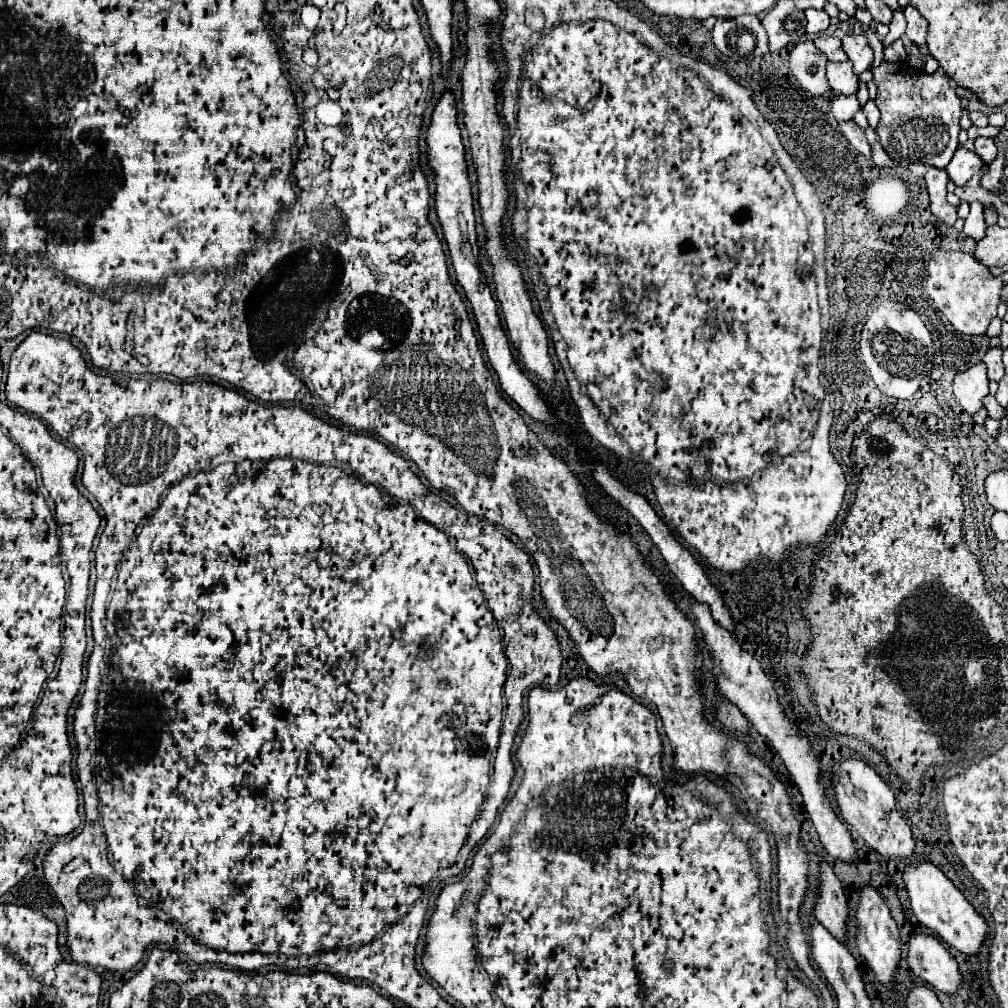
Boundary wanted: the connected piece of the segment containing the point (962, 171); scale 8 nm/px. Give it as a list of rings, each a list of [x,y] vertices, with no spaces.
[[[960,147],[960,149],[954,153],[950,165],[946,165],[946,173],[948,173],[948,177],[950,177],[950,181],[952,181],[954,185],[962,187],[962,185],[966,185],[966,181],[968,181],[974,173],[980,171],[980,167],[982,167],[982,159],[980,159],[976,153],[968,151],[966,147]]]

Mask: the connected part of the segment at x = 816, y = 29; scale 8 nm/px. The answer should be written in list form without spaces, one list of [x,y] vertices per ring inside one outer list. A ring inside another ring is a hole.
[[[806,9],[806,19],[808,19],[808,25],[806,25],[806,33],[820,33],[828,27],[830,23],[830,17],[826,11],[818,11],[818,9]]]

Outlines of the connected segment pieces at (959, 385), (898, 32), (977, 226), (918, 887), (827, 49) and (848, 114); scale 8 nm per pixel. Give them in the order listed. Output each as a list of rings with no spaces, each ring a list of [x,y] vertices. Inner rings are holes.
[[[976,363],[970,369],[960,371],[952,381],[952,391],[966,413],[972,415],[982,409],[982,399],[988,395],[986,365]]]
[[[896,11],[894,13],[894,17],[892,17],[892,21],[888,23],[888,27],[890,27],[890,33],[884,37],[884,47],[888,47],[894,39],[898,39],[898,37],[902,37],[904,35],[904,29],[906,29],[906,19],[902,17],[902,13],[900,11]]]
[[[972,201],[970,203],[970,215],[964,220],[962,232],[979,241],[984,237],[986,227],[984,213],[980,209],[980,201]]]
[[[930,863],[908,865],[904,871],[904,881],[908,887],[912,911],[918,917],[918,921],[924,927],[936,931],[946,941],[946,945],[958,949],[966,957],[976,957],[980,953],[982,943],[988,939],[990,927],[984,921],[984,917],[980,913],[976,913],[976,909],[954,887],[954,883],[938,867],[930,865]]]
[[[814,37],[814,45],[828,57],[828,61],[844,61],[848,59],[842,51],[842,41],[838,37]]]
[[[836,95],[832,101],[832,115],[836,121],[848,121],[860,109],[856,95]]]

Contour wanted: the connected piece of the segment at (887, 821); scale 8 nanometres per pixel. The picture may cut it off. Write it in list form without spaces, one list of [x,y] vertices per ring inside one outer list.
[[[848,759],[840,765],[840,777],[834,781],[836,799],[844,821],[864,839],[864,843],[880,853],[886,861],[902,861],[914,855],[916,841],[906,819],[898,813],[894,793],[886,781],[860,759]]]

